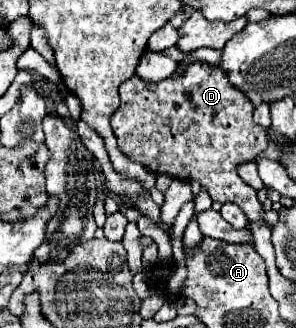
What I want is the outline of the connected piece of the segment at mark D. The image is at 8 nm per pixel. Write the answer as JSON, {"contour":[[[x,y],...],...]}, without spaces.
{"contour":[[[196,61],[184,70],[177,68],[172,77],[164,79],[164,83],[146,83],[134,75],[120,85],[120,97],[122,103],[112,115],[112,131],[118,139],[120,151],[128,159],[142,163],[152,173],[164,173],[182,181],[198,181],[208,189],[212,201],[236,203],[240,209],[244,209],[250,223],[264,223],[260,217],[264,209],[256,197],[256,189],[244,183],[236,169],[240,163],[254,161],[268,147],[266,131],[252,121],[254,105],[228,81],[224,69]]]}

